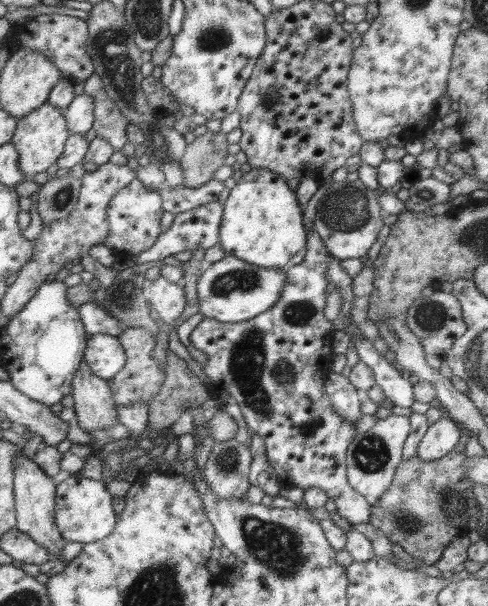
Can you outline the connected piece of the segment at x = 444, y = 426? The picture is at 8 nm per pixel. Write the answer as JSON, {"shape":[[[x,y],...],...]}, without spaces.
{"shape":[[[444,416],[433,422],[418,445],[418,456],[425,461],[441,459],[457,445],[464,430],[451,418]]]}

